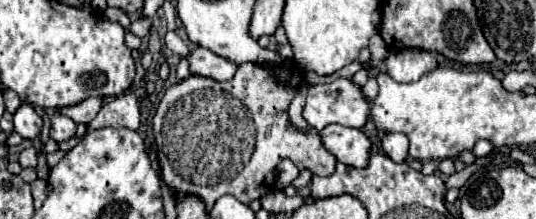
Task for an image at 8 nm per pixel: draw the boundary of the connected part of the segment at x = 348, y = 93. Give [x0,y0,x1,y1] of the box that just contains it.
[304,79,370,131]

